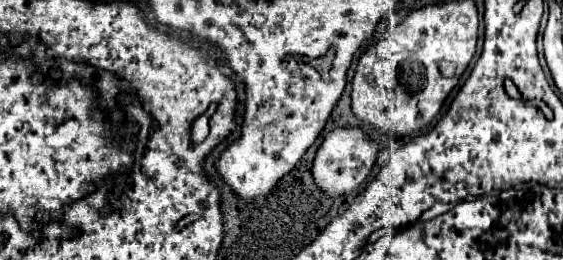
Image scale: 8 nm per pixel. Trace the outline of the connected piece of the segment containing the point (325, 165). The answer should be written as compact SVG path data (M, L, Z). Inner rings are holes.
M335 127L331 133L327 133L327 137L323 139L323 143L317 149L317 157L313 163L315 183L325 193L331 193L331 195L343 195L343 193L353 191L371 173L371 167L377 159L377 151L379 151L379 147L376 140L371 139L361 129Z

